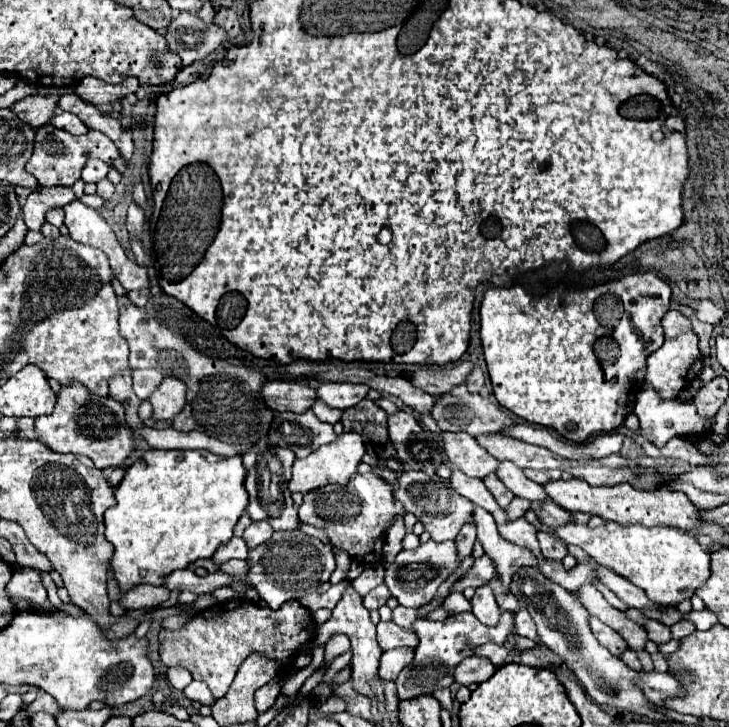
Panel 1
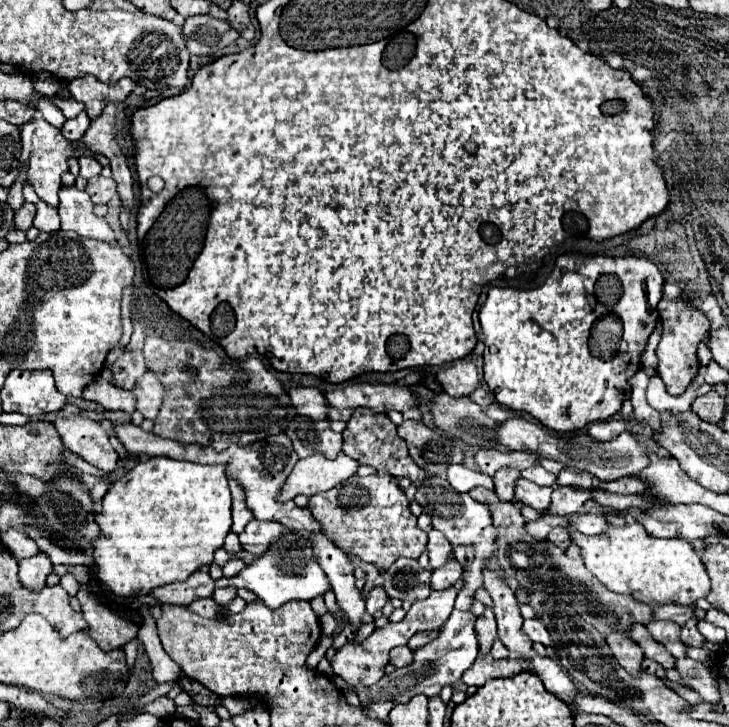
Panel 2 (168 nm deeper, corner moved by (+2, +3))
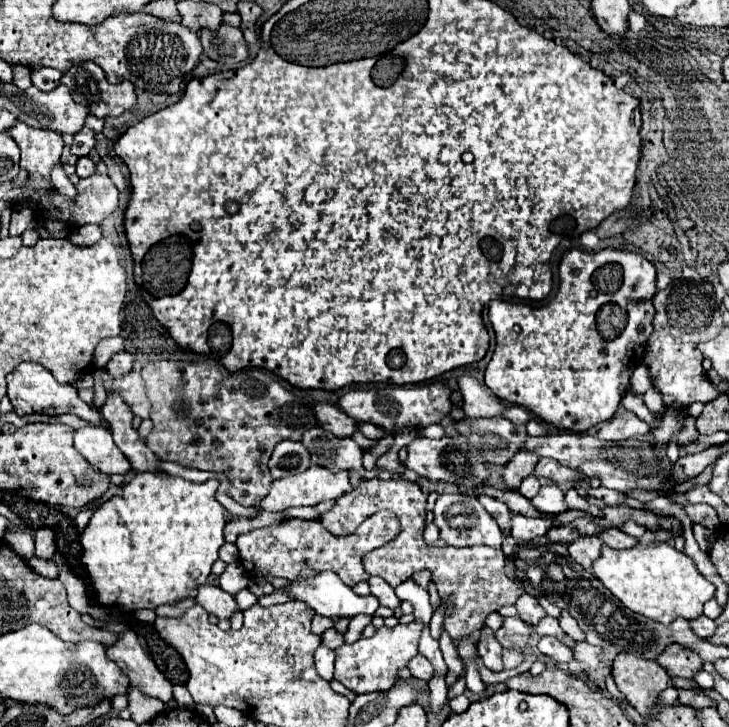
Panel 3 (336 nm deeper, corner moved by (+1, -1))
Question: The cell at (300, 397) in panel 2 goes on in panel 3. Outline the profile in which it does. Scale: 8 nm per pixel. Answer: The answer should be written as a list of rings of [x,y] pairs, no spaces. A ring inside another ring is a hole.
[[[316,404],[314,408],[316,418],[322,428],[332,432],[338,438],[352,438],[358,430],[358,422],[350,416],[346,416],[338,406],[334,404]]]

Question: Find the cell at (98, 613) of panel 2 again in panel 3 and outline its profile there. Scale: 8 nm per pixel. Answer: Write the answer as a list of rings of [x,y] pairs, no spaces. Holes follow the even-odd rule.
[[[132,630],[118,634],[118,642],[106,650],[106,656],[120,666],[132,688],[138,688],[146,696],[158,698],[162,702],[172,700],[172,684],[144,652]]]

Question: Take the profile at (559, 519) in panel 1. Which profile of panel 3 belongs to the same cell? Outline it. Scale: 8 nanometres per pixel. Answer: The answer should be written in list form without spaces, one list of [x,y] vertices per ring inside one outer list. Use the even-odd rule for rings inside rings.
[[[608,528],[608,530],[600,532],[598,536],[600,536],[600,540],[602,540],[606,546],[610,546],[610,548],[632,548],[632,546],[640,544],[638,538],[632,538],[632,536],[624,534],[624,532],[620,532],[618,528]]]

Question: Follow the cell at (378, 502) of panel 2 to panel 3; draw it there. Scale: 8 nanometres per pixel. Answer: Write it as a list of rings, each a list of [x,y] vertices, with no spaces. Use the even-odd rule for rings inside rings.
[[[398,476],[392,480],[362,480],[360,486],[344,494],[336,500],[334,510],[322,514],[320,522],[328,532],[334,536],[348,536],[352,534],[368,516],[378,510],[390,508],[398,514],[402,532],[384,548],[378,548],[366,554],[364,568],[370,576],[382,576],[392,588],[402,584],[402,580],[410,578],[418,570],[430,570],[432,580],[438,586],[442,600],[446,602],[444,612],[444,630],[454,638],[460,640],[462,636],[470,636],[476,630],[482,630],[486,624],[486,616],[498,612],[506,604],[516,604],[516,600],[526,594],[522,586],[512,582],[504,572],[504,552],[486,546],[470,546],[470,548],[452,548],[442,540],[432,544],[432,548],[424,542],[424,520],[426,520],[426,500],[428,496],[420,490],[418,484]]]

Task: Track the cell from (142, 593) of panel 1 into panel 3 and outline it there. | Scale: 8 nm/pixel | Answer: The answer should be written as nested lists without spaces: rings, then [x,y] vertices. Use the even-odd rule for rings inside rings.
[[[204,584],[202,588],[198,588],[196,602],[202,608],[206,608],[208,614],[216,614],[218,618],[232,618],[232,614],[238,610],[236,598],[232,594],[210,584]]]

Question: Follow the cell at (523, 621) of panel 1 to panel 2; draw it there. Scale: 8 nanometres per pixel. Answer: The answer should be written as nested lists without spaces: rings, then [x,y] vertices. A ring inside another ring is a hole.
[[[529,618],[529,620],[525,620],[525,624],[523,624],[523,632],[525,632],[533,642],[541,642],[543,646],[551,646],[551,644],[553,644],[553,640],[549,638],[547,628],[545,628],[537,618]]]

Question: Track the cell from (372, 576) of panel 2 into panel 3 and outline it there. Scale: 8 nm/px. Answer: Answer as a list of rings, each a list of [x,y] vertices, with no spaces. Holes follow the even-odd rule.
[[[322,572],[312,578],[300,578],[292,582],[290,590],[286,590],[290,596],[294,596],[300,602],[306,602],[310,608],[316,610],[316,614],[328,616],[328,618],[354,618],[358,614],[374,616],[378,610],[378,598],[376,596],[358,596],[350,586],[346,586],[334,572]]]

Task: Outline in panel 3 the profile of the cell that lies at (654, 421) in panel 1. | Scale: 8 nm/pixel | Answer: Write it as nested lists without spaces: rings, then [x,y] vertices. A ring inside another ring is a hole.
[[[638,366],[632,374],[632,380],[630,380],[630,386],[636,394],[644,394],[648,388],[652,388],[652,382],[650,382],[650,376],[648,376],[648,368],[646,366]]]

